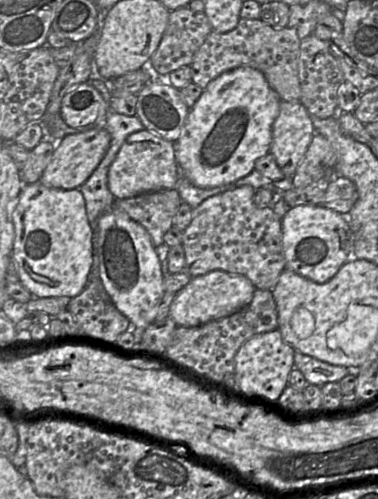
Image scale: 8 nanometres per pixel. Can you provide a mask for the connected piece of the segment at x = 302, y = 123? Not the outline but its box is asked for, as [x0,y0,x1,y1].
[269,101,315,178]

